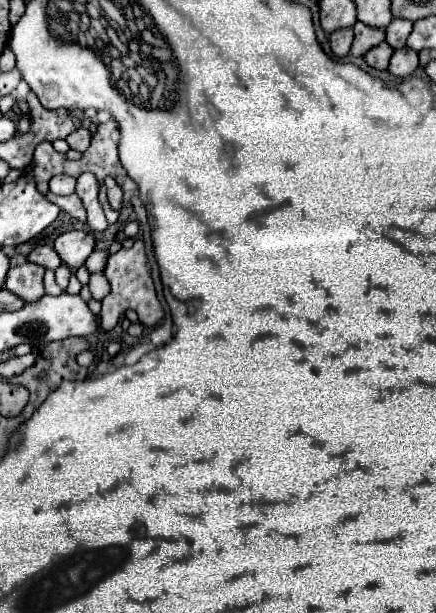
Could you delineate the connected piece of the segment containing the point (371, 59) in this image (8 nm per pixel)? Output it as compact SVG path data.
M381 42L379 46L371 48L363 58L365 58L365 62L367 62L371 68L387 70L389 60L391 60L391 54L393 54L393 48L391 48L387 42Z

